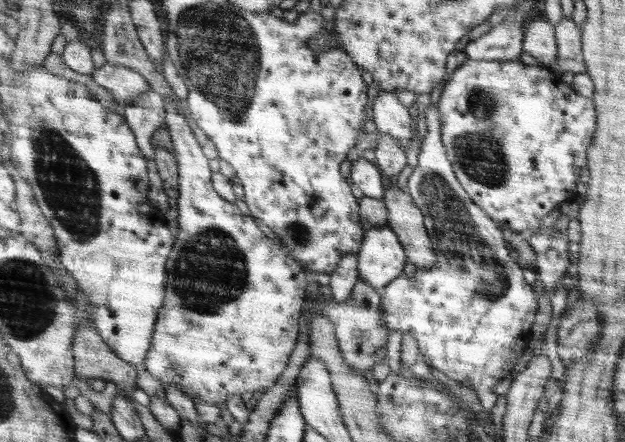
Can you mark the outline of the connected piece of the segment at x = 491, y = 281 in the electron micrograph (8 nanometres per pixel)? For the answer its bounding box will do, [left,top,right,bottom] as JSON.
[380,104,537,412]

